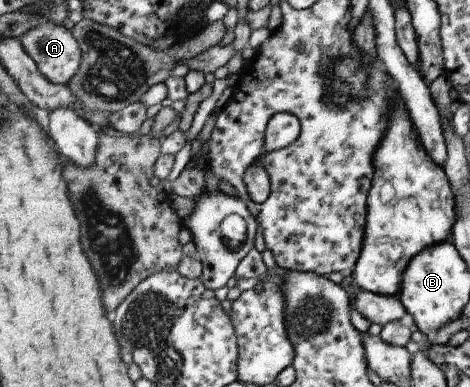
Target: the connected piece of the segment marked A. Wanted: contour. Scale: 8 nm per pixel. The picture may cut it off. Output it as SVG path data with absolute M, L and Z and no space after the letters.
M46 20L25 33L21 39L25 50L37 61L40 71L55 84L69 85L79 72L84 60L83 50L73 31L67 30L65 26Z

